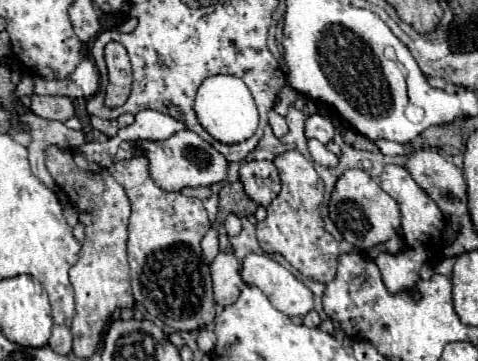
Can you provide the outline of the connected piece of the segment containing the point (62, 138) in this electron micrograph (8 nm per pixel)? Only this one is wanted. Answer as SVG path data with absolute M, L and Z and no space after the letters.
M25 112L23 114L23 122L29 124L31 128L31 136L33 142L29 144L29 162L31 162L31 172L35 172L35 176L39 180L43 180L43 184L51 190L57 190L53 178L49 176L47 168L45 168L45 158L43 158L43 150L49 144L59 144L59 148L67 148L67 150L75 150L79 146L85 144L83 132L75 132L69 130L63 122L57 120L43 120L39 116L35 116L33 112Z

